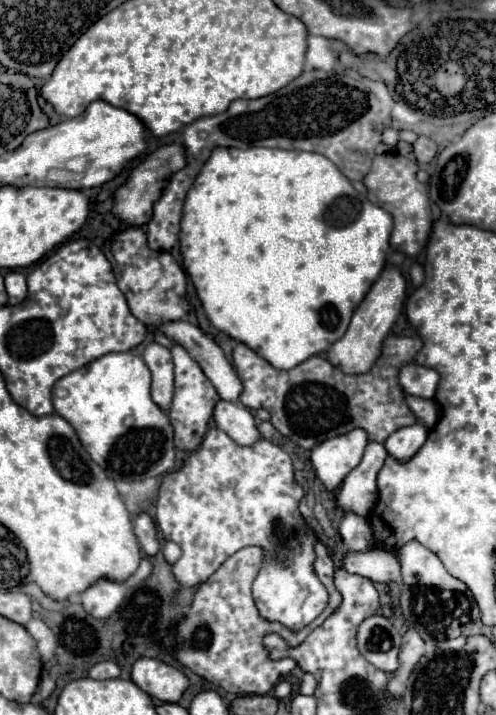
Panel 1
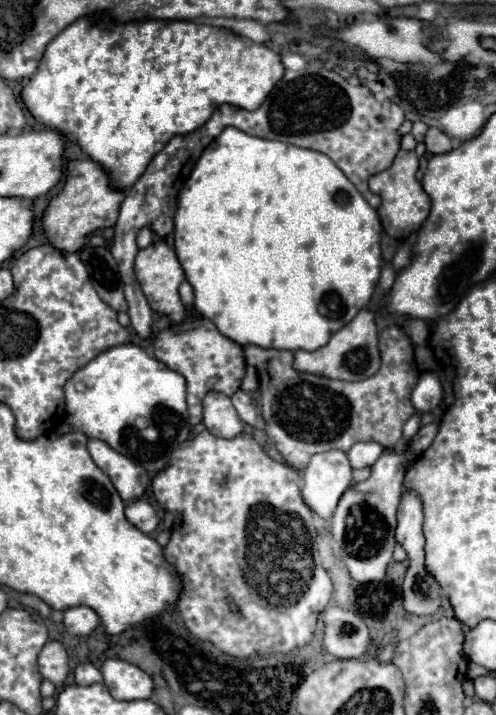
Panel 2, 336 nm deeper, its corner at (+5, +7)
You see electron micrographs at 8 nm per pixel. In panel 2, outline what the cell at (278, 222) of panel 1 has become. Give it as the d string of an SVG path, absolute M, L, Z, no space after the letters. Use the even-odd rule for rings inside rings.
M225 128L201 154L199 162L195 164L191 176L187 178L183 190L177 199L177 212L174 214L174 249L177 258L185 270L187 282L193 286L195 294L195 308L201 312L203 318L211 320L219 332L233 342L259 348L275 348L275 350L307 350L313 352L325 346L337 330L349 324L359 310L363 310L373 294L373 288L379 282L381 274L381 233L383 231L377 212L365 202L365 198L357 192L357 188L349 182L349 178L329 160L329 156L305 150L293 144L285 144L279 140L265 140L257 136L249 136L237 128Z

